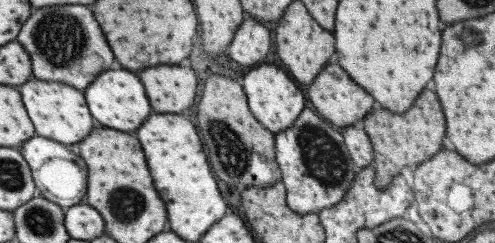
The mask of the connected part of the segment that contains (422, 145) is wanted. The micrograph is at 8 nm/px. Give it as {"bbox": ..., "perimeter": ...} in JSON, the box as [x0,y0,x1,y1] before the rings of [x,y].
{"bbox":[360,90,443,176],"perimeter":[[[421,90],[411,107],[400,114],[375,106],[364,116],[360,125],[371,143],[372,150],[375,150],[375,162],[383,162],[389,176],[395,176],[395,172],[399,175],[399,170],[404,166],[415,168],[441,148],[443,114],[437,96],[431,90]]]}

